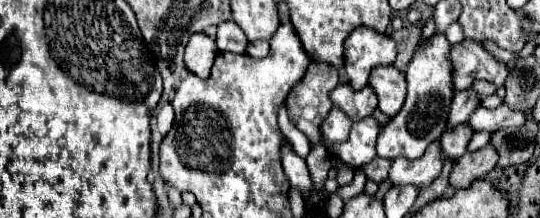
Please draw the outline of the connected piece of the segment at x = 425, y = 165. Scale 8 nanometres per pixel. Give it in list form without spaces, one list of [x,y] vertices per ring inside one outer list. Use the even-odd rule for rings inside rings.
[[[439,143],[429,145],[429,149],[423,153],[423,157],[419,159],[405,159],[405,157],[397,157],[393,159],[393,165],[389,169],[389,179],[393,181],[393,185],[429,185],[431,181],[435,181],[437,173],[441,173],[443,167],[443,149]]]

